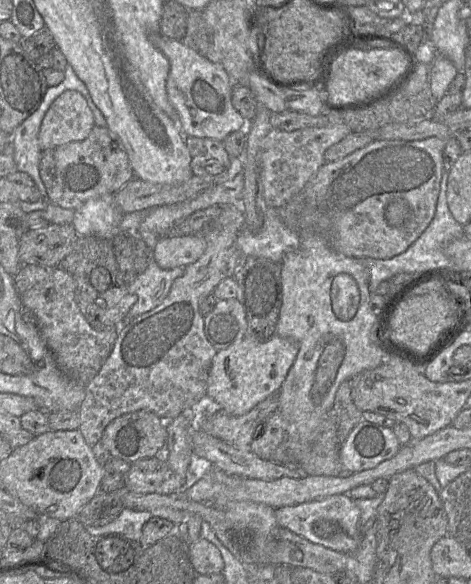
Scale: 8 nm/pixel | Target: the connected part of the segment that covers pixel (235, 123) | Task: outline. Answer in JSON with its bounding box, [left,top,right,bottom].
[154,36,251,141]

